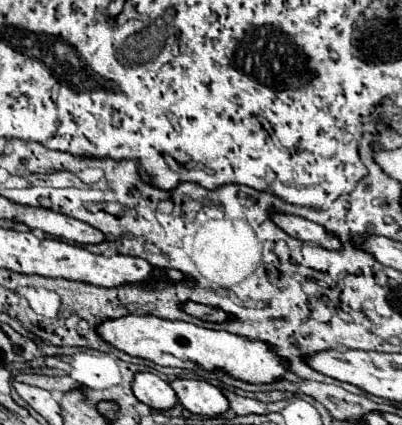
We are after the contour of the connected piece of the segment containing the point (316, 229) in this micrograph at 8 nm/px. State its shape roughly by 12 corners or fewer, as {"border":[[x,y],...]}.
{"border":[[271,214],[271,220],[289,236],[341,250],[341,240],[321,224],[299,216]]}

